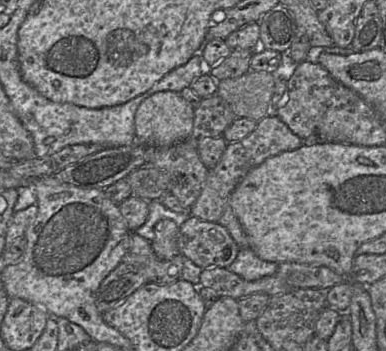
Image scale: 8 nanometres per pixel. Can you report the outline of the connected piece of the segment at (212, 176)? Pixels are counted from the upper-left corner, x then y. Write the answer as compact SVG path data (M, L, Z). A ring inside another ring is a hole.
M270 112L257 122L257 127L248 136L240 141L227 144L217 165L208 170L201 194L190 207L190 215L203 221L220 224L229 232L239 248L249 248L247 236L230 205L233 191L254 167L270 157L300 148L303 142L274 112Z

